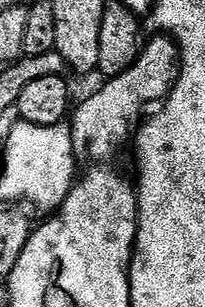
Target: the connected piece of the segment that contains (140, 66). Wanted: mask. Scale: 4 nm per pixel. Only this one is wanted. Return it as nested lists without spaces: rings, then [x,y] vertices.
[[[159,33],[154,37],[156,39],[151,39],[148,43],[146,40],[137,61],[129,69],[125,69],[125,73],[110,76],[104,82],[107,83],[104,87],[97,88],[80,107],[78,104],[74,108],[69,126],[76,156],[117,154],[122,149],[123,142],[132,138],[131,123],[140,122],[139,114],[142,113],[143,106],[154,99],[162,101],[170,93],[179,75],[179,46],[166,33]]]

